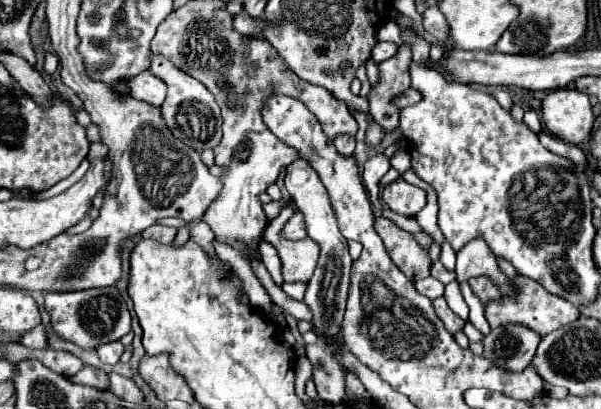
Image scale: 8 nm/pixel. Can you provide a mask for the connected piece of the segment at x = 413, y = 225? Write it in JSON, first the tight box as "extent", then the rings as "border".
{"extent":[382,207,422,234],"border":[[[387,207],[383,209],[382,215],[395,222],[403,230],[406,230],[412,234],[422,232],[422,229],[419,227],[415,217],[402,216]]]}

